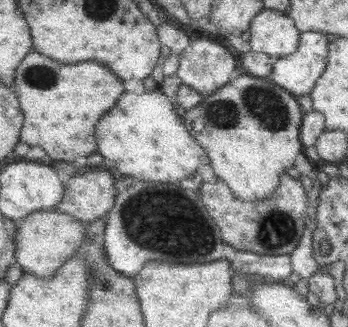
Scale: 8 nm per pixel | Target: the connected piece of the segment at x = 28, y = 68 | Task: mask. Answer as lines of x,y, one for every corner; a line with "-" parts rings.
34,50
20,66
16,92
26,112
24,142
42,146
52,158
70,163
81,156
98,153
96,128
99,128
100,120
116,109
126,88
124,81
100,61
62,64

